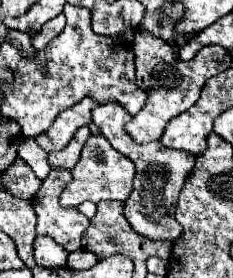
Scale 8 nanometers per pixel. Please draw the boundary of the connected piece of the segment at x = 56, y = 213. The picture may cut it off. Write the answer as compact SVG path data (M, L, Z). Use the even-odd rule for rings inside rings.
M53 168L49 172L49 176L43 180L39 192L35 194L35 198L31 200L35 214L37 214L37 234L39 236L49 236L53 238L57 244L61 244L67 252L75 252L81 248L81 236L89 226L89 218L79 212L77 208L63 208L59 204L59 194L63 192L63 188L69 184L71 180L71 170L65 168Z

